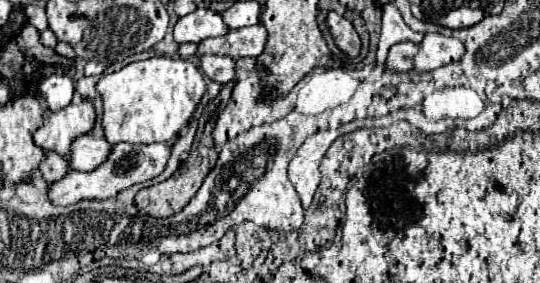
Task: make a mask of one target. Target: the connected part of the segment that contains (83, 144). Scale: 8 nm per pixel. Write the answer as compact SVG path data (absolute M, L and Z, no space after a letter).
M82 135L74 139L70 155L68 155L68 165L70 169L76 171L92 171L98 165L102 165L110 153L112 145L106 139L96 139L94 135Z

